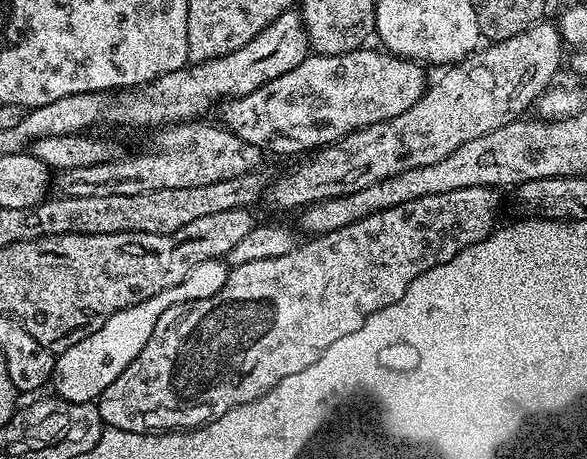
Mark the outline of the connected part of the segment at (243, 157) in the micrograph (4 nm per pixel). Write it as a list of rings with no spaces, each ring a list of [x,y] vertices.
[[[208,121],[186,122],[173,124],[159,130],[150,149],[152,153],[144,151],[130,154],[122,159],[115,158],[109,165],[103,166],[101,171],[109,177],[109,192],[115,195],[133,195],[134,193],[164,191],[166,189],[186,189],[198,186],[214,185],[218,181],[230,181],[234,177],[242,177],[246,173],[257,170],[261,166],[262,151],[231,133],[225,126],[211,127]]]

